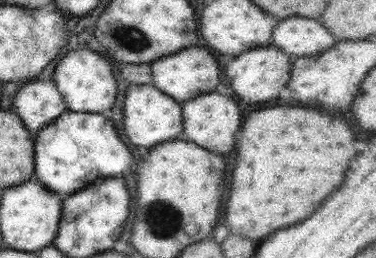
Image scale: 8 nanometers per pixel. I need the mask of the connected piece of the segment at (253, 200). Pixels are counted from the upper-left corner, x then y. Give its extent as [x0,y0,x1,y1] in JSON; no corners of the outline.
[224,108,356,240]

